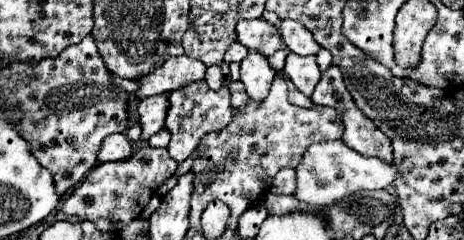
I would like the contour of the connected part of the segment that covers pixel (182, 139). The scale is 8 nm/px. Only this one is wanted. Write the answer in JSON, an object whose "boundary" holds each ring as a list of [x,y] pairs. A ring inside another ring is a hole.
{"boundary":[[[205,80],[191,82],[179,90],[173,90],[169,94],[169,108],[165,118],[165,128],[171,132],[171,142],[167,146],[171,158],[181,164],[187,160],[187,156],[199,146],[199,138],[203,134],[211,134],[215,130],[223,130],[231,118],[235,116],[235,110],[231,110],[231,92],[223,84],[219,90],[211,90]]]}

